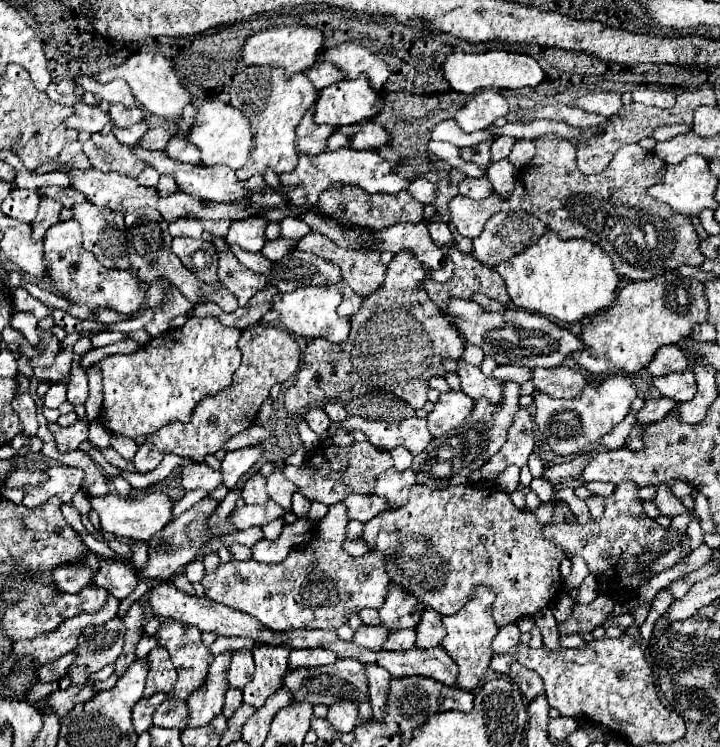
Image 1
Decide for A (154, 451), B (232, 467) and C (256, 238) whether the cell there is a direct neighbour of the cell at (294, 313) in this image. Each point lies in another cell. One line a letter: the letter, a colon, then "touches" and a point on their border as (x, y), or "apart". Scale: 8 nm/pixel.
A: touches (285, 330)
B: apart
C: apart

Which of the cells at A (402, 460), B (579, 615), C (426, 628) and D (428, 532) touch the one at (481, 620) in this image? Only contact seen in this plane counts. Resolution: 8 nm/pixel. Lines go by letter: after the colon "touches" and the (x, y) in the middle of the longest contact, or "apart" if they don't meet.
A: apart
B: apart
C: touches (444, 629)
D: touches (471, 599)

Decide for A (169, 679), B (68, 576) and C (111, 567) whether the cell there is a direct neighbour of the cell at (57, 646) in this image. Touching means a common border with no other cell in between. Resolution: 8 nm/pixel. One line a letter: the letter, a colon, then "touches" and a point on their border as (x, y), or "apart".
A: apart
B: apart
C: touches (114, 597)

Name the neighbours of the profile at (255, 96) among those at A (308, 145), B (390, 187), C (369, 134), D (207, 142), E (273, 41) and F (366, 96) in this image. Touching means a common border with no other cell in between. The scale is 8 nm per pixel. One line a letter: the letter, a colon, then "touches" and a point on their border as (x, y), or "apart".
A: touches (296, 130)
B: touches (293, 169)
C: apart
D: touches (250, 132)
E: touches (274, 67)
F: touches (316, 99)

